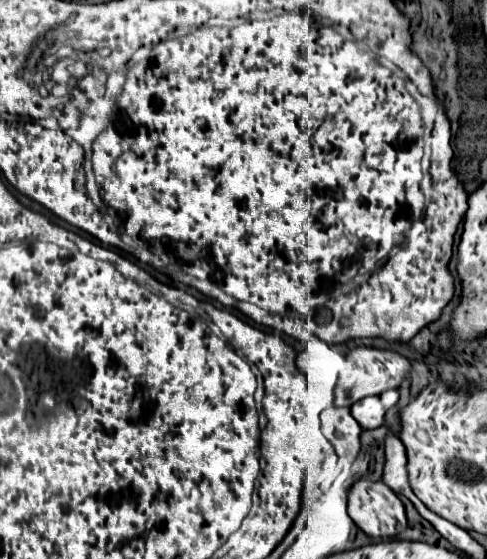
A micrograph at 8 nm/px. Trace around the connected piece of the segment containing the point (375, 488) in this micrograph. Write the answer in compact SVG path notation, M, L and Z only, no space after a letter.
M357 481L349 489L349 517L373 539L393 539L407 529L407 517L401 499L381 481Z

